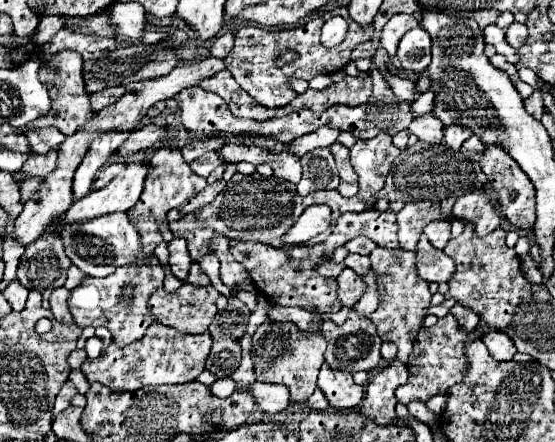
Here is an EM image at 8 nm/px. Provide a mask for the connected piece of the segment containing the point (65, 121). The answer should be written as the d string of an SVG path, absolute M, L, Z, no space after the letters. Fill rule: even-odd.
M62 50L58 54L54 54L52 58L48 58L48 66L58 74L58 78L52 84L46 84L46 90L52 98L52 108L36 118L34 122L28 122L26 130L36 130L36 128L44 128L44 126L54 126L58 128L64 136L74 134L80 126L84 126L84 122L88 118L92 118L92 110L90 110L90 94L84 90L84 80L82 80L82 56L76 54L74 50Z

